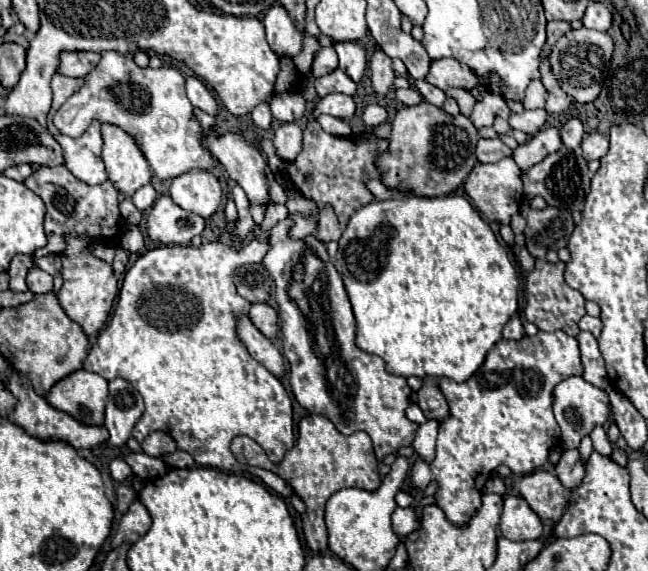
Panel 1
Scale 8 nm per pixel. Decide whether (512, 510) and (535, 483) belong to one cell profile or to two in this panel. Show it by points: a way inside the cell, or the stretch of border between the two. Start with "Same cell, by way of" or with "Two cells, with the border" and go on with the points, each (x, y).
Two cells, with the border (515, 492), (527, 501), (529, 507), (544, 522)

